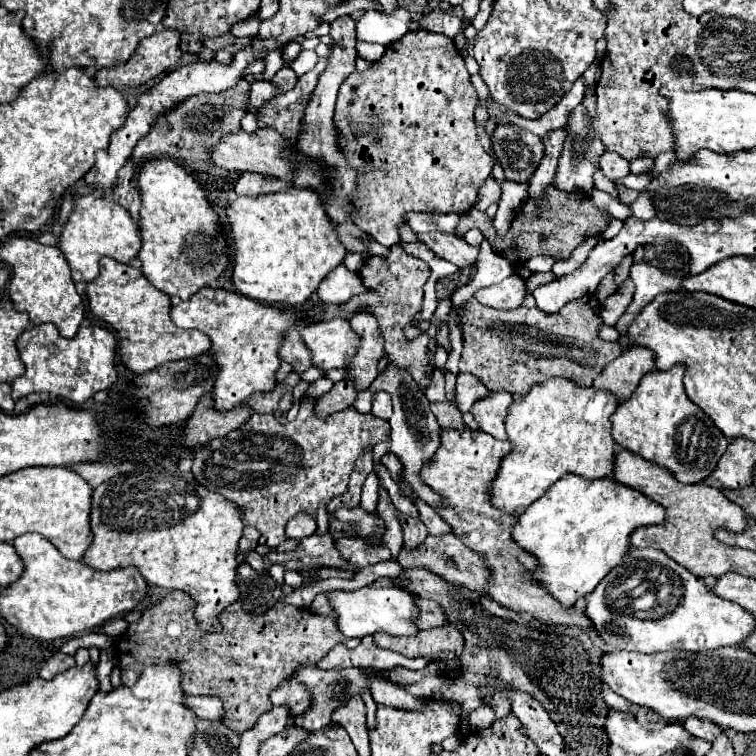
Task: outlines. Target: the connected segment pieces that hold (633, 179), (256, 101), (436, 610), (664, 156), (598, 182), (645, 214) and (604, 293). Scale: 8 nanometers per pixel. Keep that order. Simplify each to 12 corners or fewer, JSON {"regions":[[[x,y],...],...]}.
{"regions":[[[633,175],[623,179],[623,185],[635,191],[645,191],[653,177]],[[251,83],[247,113],[257,113],[275,93],[273,83]],[[429,599],[419,601],[419,629],[445,625],[443,609]],[[666,152],[654,159],[653,175],[668,169],[678,161],[674,152]],[[593,173],[593,183],[597,189],[615,195],[613,183],[601,173]],[[639,195],[629,205],[633,217],[643,221],[655,217],[651,199]],[[615,272],[609,273],[599,283],[596,296],[599,303],[614,292]]]}

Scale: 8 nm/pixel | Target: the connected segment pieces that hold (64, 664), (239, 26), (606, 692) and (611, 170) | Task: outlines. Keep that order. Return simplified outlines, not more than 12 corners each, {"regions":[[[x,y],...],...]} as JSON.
{"regions":[[[59,651],[47,659],[39,677],[51,679],[71,669],[75,659]],[[255,15],[235,23],[231,35],[255,37],[261,19]],[[603,687],[603,701],[611,709],[629,711],[631,703]],[[603,153],[601,171],[613,181],[629,175],[629,161]]]}

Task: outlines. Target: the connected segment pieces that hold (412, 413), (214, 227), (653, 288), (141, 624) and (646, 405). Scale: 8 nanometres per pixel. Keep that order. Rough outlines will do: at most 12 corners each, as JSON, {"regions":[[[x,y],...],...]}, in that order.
{"regions":[[[389,365],[353,407],[369,413],[389,391],[391,451],[413,491],[433,509],[441,497],[419,477],[439,447],[439,423],[411,375]],[[173,159],[139,167],[139,259],[183,301],[233,289],[227,237]],[[647,261],[631,265],[635,297],[615,325],[625,337],[629,323],[659,293],[681,291],[681,279]],[[169,591],[117,643],[121,683],[177,663],[237,735],[337,643],[333,617],[279,601],[221,633]],[[647,373],[611,415],[623,449],[693,485],[729,441],[687,399]]]}

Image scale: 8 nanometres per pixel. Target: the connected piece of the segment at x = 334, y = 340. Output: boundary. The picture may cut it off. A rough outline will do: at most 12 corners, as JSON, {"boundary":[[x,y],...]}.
{"boundary":[[347,319],[301,327],[317,369],[345,367],[359,337]]}

